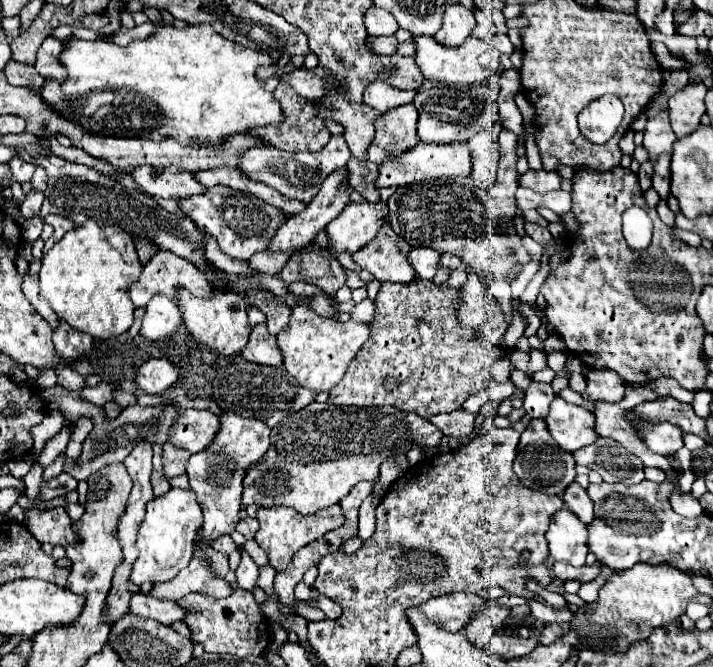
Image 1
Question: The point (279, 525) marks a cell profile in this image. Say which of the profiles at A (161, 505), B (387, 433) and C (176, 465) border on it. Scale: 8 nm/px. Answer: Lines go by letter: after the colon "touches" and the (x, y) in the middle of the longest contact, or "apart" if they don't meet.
A: apart
B: touches (297, 510)
C: apart

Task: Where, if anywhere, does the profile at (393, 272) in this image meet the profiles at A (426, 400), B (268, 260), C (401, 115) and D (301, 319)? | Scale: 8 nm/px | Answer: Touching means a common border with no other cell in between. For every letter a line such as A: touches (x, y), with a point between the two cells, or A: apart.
A: touches (398, 282)
B: apart
C: apart
D: apart

